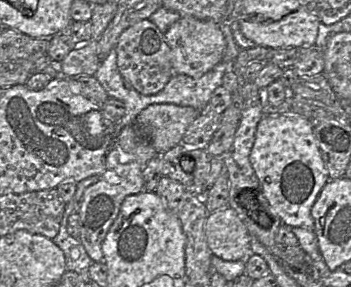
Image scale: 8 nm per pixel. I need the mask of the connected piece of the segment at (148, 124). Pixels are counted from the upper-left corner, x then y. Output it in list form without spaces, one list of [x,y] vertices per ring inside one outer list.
[[[151,104],[137,115],[134,125],[148,138],[158,154],[164,154],[182,142],[187,128],[200,114],[199,110],[190,106]]]

